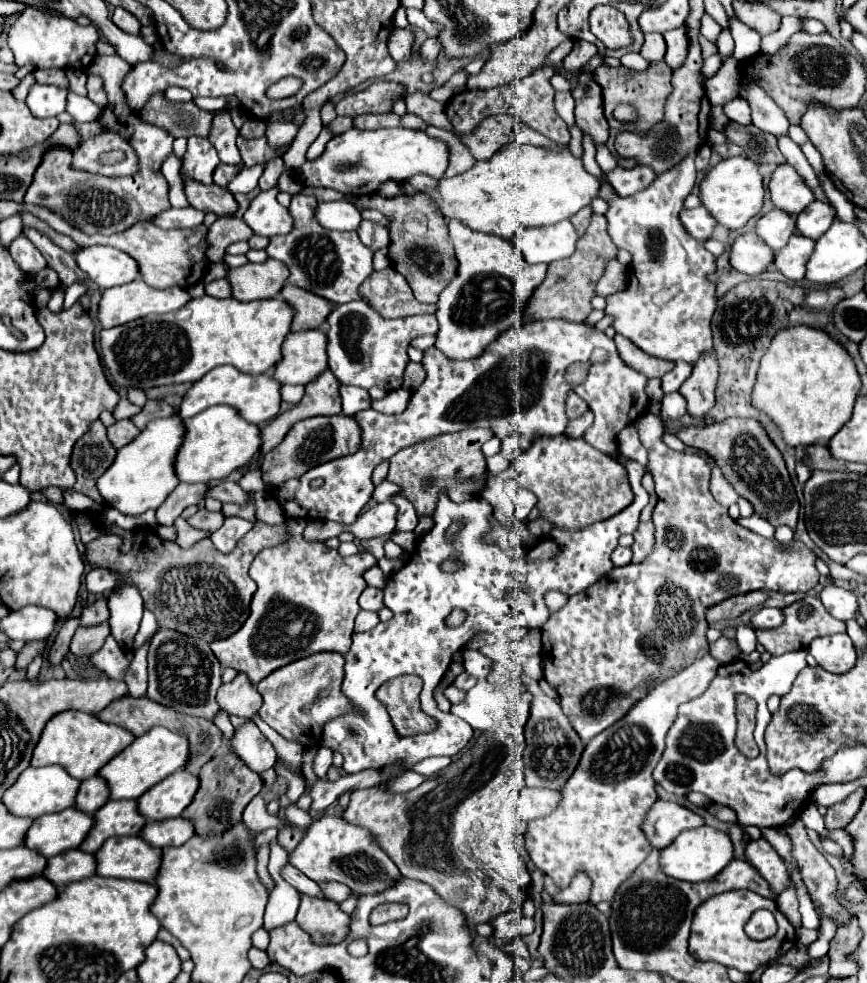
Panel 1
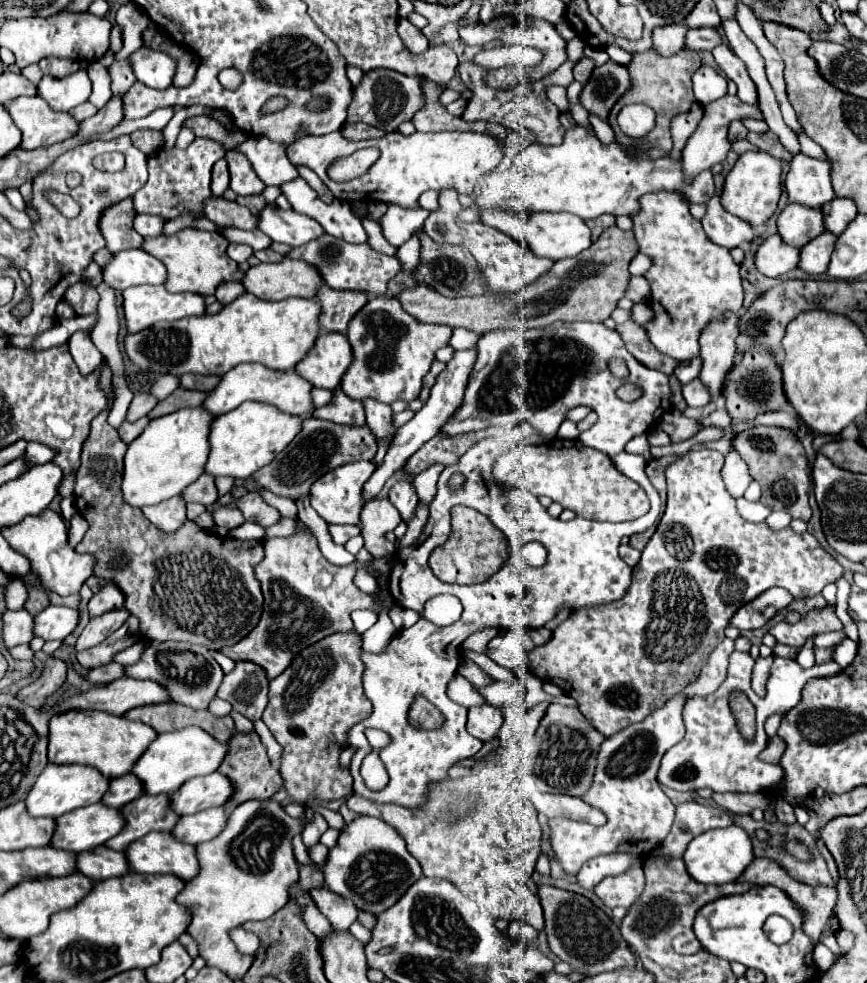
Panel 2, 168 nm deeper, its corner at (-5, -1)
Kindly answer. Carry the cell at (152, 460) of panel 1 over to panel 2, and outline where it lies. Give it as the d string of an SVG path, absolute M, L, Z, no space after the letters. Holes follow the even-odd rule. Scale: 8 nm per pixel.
M197 406L151 420L141 436L129 444L125 454L125 474L121 482L125 502L137 508L159 504L181 494L191 482L195 482L205 472L213 418L215 414Z

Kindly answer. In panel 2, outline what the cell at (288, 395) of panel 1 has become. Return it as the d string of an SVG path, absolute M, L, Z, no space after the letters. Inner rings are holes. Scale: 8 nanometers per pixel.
M241 364L241 366L235 366L233 370L229 370L221 378L219 386L213 392L209 392L203 406L209 412L219 416L219 414L225 414L229 410L235 410L239 404L243 404L247 400L255 400L255 402L267 402L267 404L273 404L273 406L277 404L279 410L285 410L289 414L297 414L297 416L305 419L315 412L315 406L317 408L327 406L333 398L333 390L315 388L313 390L313 400L311 400L311 390L313 390L313 384L307 382L303 376L299 376L295 370L281 372L281 370L265 368L263 364ZM313 402L315 402L315 406L313 406Z

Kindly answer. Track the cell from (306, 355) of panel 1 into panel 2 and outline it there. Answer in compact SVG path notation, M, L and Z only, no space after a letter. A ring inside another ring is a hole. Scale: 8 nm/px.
M329 332L315 342L315 348L297 364L297 372L317 388L337 388L353 362L353 348L345 334Z

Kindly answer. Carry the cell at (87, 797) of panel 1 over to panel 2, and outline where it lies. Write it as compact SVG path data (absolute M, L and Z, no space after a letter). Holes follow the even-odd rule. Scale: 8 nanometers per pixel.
M125 774L125 776L111 780L109 794L105 794L103 804L109 804L113 808L121 808L139 796L143 796L141 780L135 774Z

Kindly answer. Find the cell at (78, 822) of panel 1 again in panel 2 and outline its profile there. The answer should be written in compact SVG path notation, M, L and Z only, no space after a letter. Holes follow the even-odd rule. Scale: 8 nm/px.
M103 804L85 806L73 810L73 814L65 814L65 818L57 818L57 834L53 836L51 846L73 852L93 850L117 836L125 824L119 808Z

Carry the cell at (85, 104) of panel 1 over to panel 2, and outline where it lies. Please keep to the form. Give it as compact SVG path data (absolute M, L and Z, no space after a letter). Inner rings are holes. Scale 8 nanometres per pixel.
M91 62L87 68L87 74L89 74L91 84L93 84L93 94L91 94L89 102L93 106L101 108L111 98L111 76L109 76L107 68L103 68L99 62Z

